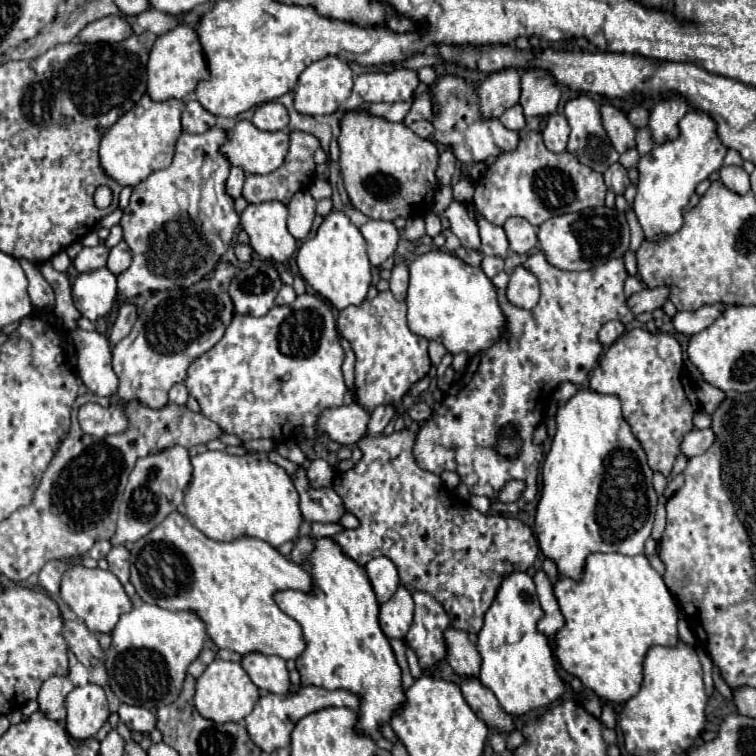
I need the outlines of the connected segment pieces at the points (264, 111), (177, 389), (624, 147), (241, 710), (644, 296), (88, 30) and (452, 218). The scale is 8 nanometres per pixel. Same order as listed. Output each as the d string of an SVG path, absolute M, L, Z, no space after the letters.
M267 102L255 110L253 124L259 130L269 130L269 132L285 130L289 124L289 114L281 102Z
M175 384L175 386L169 390L169 402L171 402L171 404L183 406L183 404L187 402L187 398L189 398L189 394L187 394L185 384Z
M605 104L601 106L601 116L603 116L603 128L607 130L609 140L619 154L627 152L629 148L635 148L635 126L627 120L625 114Z
M215 658L211 666L197 678L197 690L195 690L195 708L203 718L209 718L217 724L223 722L241 722L259 700L259 688L251 682L247 672L237 662L227 662L221 658Z
M659 286L659 288L643 288L639 294L633 294L627 304L633 310L633 314L641 312L653 312L655 308L661 308L669 300L669 286Z
M105 16L81 30L81 42L121 42L133 36L133 28L125 16Z
M451 202L451 206L443 212L443 216L451 222L451 232L461 240L461 246L467 250L481 252L481 238L479 238L479 226L475 218L469 216L463 204Z

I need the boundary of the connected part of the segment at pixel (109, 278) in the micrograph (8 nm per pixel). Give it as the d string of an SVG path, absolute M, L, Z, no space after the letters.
M99 268L89 274L79 274L73 282L73 302L79 312L97 322L111 314L117 298L117 278L107 268Z

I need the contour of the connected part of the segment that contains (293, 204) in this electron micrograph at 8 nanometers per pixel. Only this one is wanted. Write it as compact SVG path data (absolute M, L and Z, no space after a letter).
M301 190L289 202L289 220L287 226L295 240L305 240L315 218L315 200L307 190Z

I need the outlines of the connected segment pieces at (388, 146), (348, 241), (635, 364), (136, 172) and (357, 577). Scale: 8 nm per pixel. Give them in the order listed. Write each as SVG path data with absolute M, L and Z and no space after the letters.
M347 112L341 118L339 150L341 176L351 204L367 218L395 220L397 216L425 216L429 210L415 210L431 204L437 188L437 146L417 136L409 126L389 122L369 112Z
M333 210L327 214L315 238L301 244L297 252L297 266L305 282L337 310L347 306L361 306L367 298L367 290L371 286L371 264L365 252L365 242L359 228L353 226L343 212Z
M643 328L629 330L609 346L599 360L589 378L589 388L599 394L613 394L621 400L623 418L629 422L645 454L649 454L649 468L669 478L683 436L693 430L693 414L701 408L693 378L683 370L679 342L663 332L651 334Z
M147 94L129 110L125 112L103 136L99 156L101 166L117 180L121 186L137 186L143 182L151 172L167 168L173 160L175 144L181 136L181 112L185 102L177 98L169 98L165 102L155 102Z
M319 538L315 542L315 550L311 552L311 558L307 560L307 564L313 574L313 590L315 590L313 596L295 592L295 590L285 590L285 592L275 594L275 602L279 604L279 608L285 614L289 614L291 618L295 618L303 628L307 648L301 654L301 658L297 658L297 670L301 674L301 684L303 686L313 684L313 686L333 688L333 690L337 690L337 688L349 690L361 702L359 710L357 710L357 724L353 730L359 736L369 736L369 738L379 736L381 726L387 724L395 714L403 712L405 692L401 686L401 668L395 660L389 638L383 634L383 630L379 626L379 604L375 600L371 582L369 582L365 570L361 566L357 566L351 558L343 556L339 546L331 538Z

